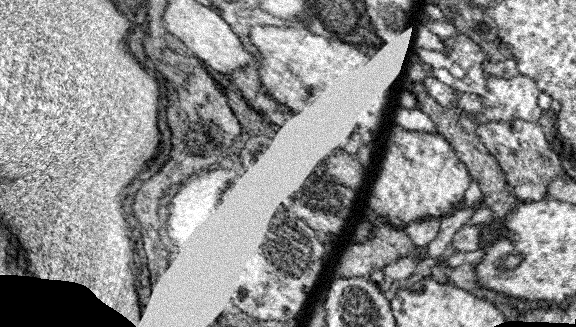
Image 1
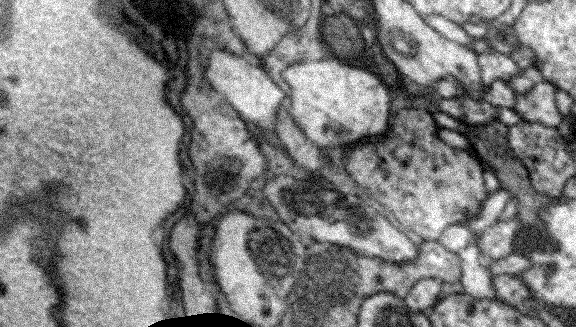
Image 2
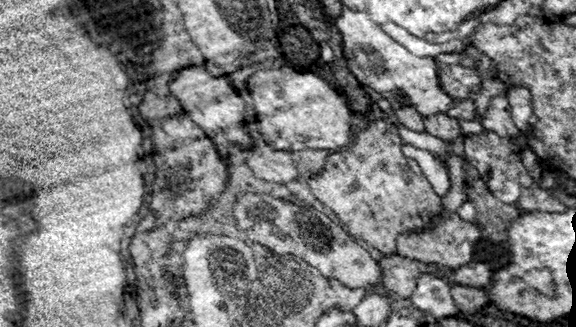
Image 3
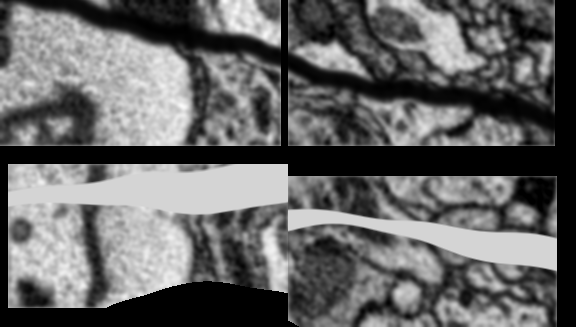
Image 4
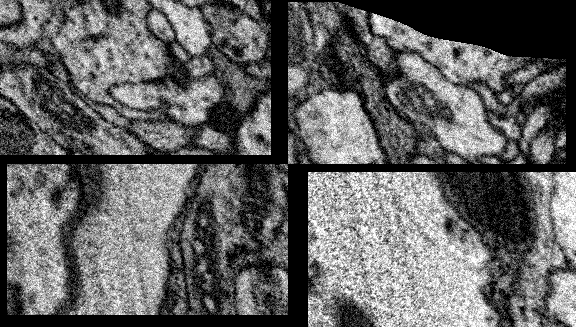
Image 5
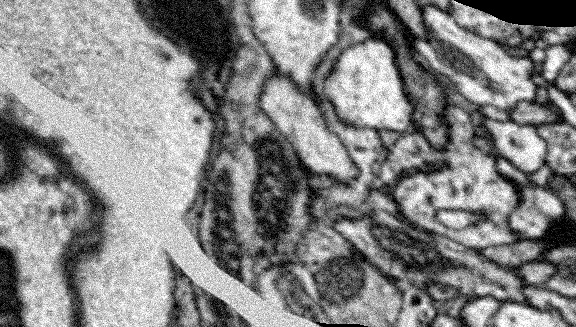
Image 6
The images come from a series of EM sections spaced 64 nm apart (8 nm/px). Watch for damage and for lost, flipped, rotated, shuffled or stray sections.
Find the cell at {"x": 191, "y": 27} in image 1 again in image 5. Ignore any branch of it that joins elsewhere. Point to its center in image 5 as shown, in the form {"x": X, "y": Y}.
{"x": 573, "y": 300}

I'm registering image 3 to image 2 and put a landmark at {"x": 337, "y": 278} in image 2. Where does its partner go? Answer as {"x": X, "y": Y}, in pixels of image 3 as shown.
{"x": 290, "y": 285}

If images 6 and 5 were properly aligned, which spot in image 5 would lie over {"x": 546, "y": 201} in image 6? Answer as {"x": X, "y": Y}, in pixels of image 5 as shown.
{"x": 216, "y": 84}

